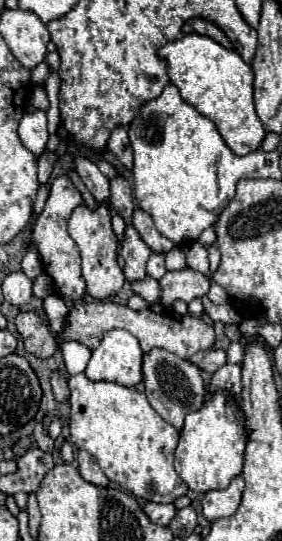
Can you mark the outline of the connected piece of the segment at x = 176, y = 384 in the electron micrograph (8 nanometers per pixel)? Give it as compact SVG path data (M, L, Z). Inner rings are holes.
M152 349L150 353L146 353L142 369L144 369L144 385L146 385L144 393L150 405L164 421L168 421L180 431L184 425L184 417L192 411L198 411L204 405L206 389L200 377L200 369L194 363L180 359L174 353L166 353L164 349Z

